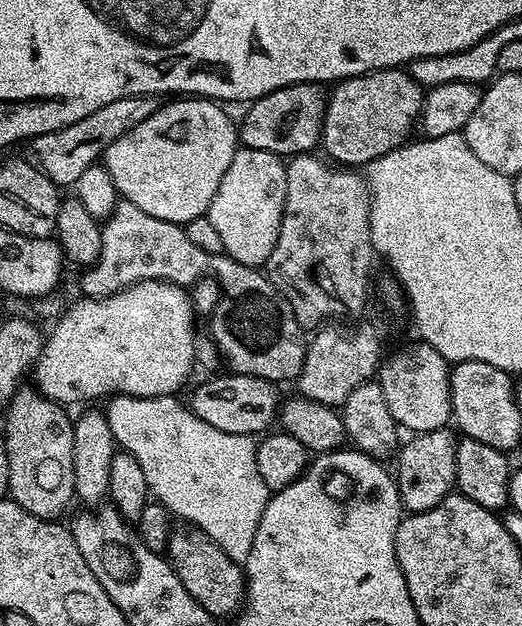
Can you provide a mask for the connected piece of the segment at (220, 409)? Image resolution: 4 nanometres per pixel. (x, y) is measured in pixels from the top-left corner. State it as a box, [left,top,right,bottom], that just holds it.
[189,372,281,436]

